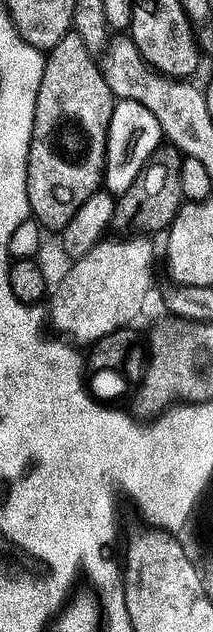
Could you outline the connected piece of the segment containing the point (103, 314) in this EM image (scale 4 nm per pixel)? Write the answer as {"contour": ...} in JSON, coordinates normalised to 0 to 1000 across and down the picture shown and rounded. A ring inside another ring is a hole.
{"contour":[[[695,375],[563,377],[582,378],[493,377],[404,405],[352,411],[310,445],[296,445],[291,454],[239,468],[239,516],[249,511],[254,516],[286,517],[305,524],[296,528],[343,544],[427,546],[479,533],[516,533],[516,527],[615,519],[620,509],[671,495],[676,484],[695,479],[695,465],[714,460],[714,427],[732,422],[732,391],[714,386],[718,380]]]}

